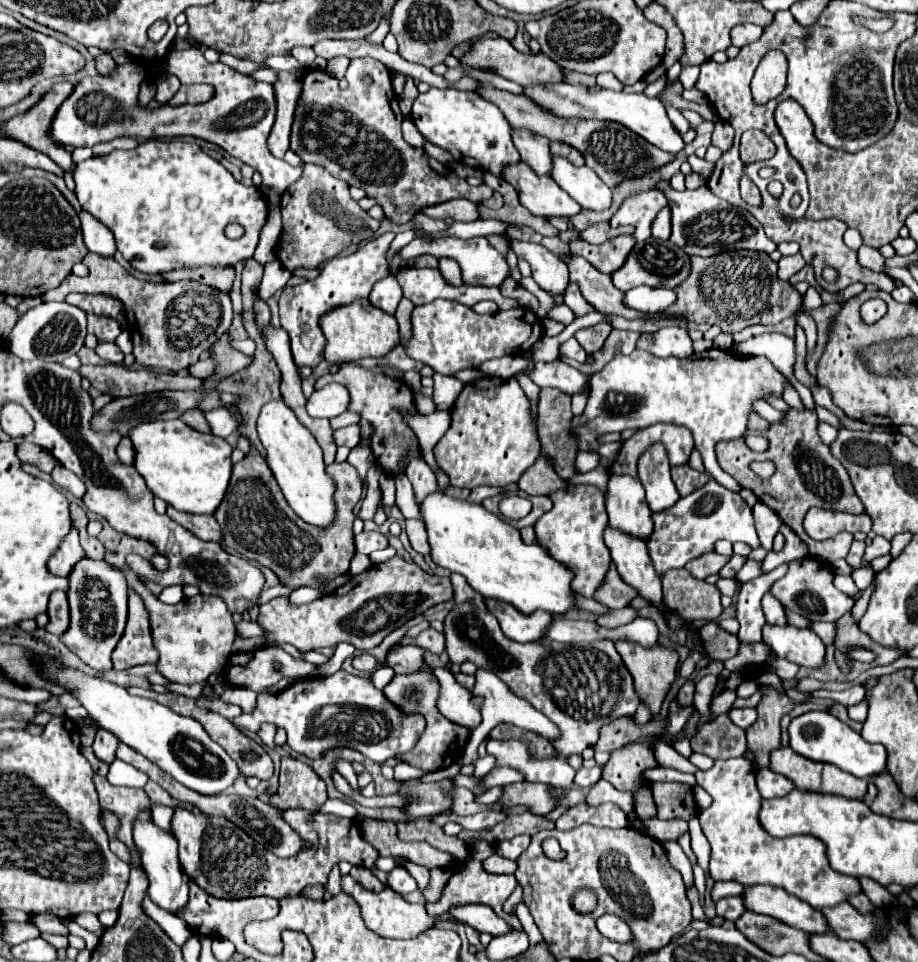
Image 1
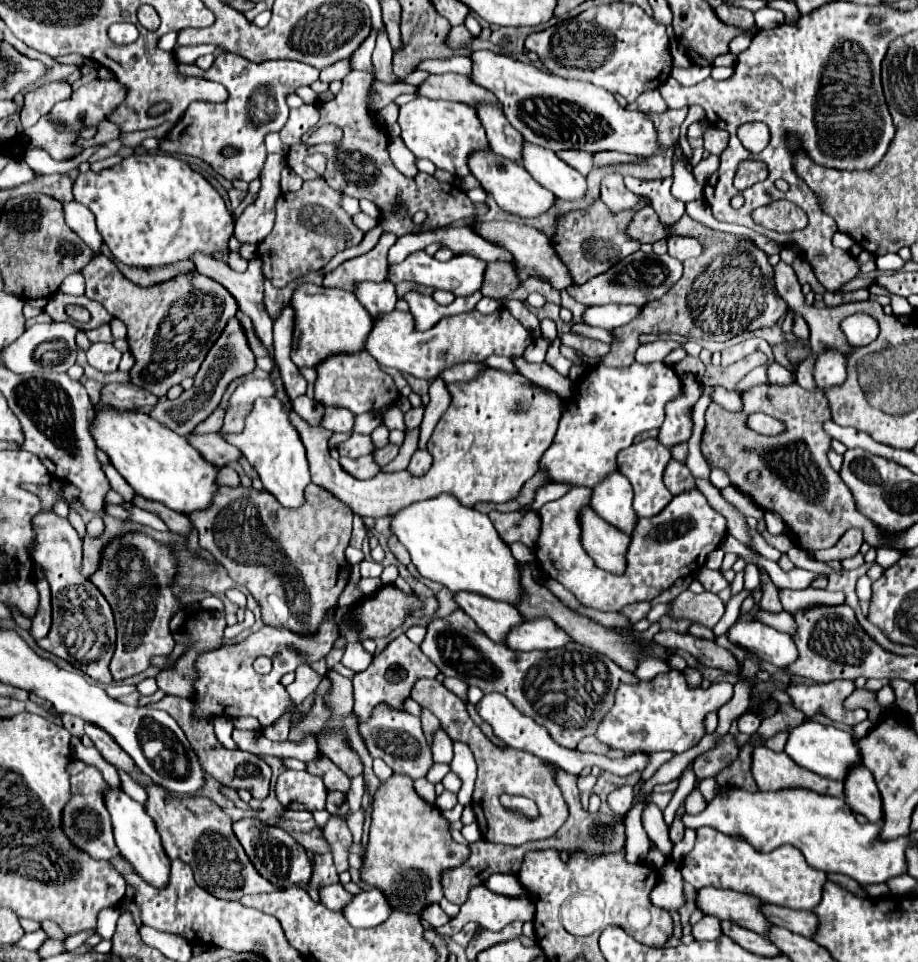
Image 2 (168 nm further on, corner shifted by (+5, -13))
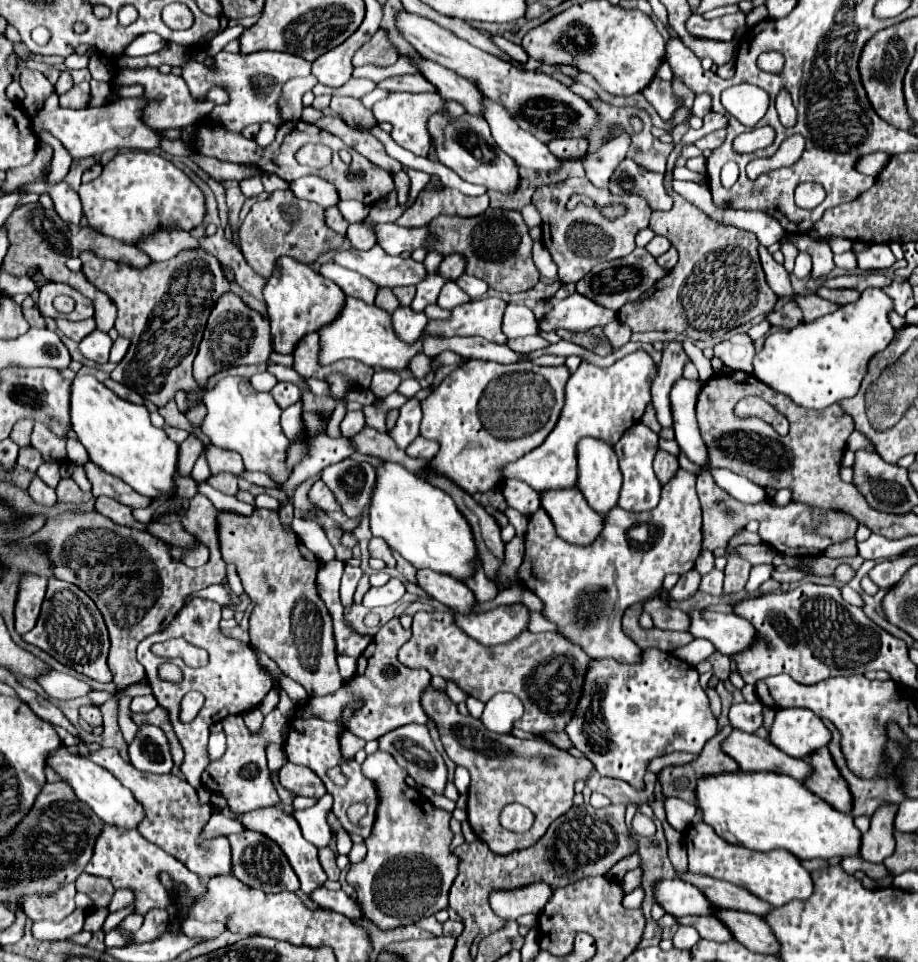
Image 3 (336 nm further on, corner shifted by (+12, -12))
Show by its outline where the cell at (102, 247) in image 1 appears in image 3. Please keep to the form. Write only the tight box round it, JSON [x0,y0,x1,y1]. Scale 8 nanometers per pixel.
[21,181,81,224]

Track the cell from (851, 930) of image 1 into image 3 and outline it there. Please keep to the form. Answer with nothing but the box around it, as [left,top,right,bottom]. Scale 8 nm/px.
[677,870,771,916]

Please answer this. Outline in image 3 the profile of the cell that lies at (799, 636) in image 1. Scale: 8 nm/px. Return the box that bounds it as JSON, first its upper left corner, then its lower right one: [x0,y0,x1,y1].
[689,610,755,654]

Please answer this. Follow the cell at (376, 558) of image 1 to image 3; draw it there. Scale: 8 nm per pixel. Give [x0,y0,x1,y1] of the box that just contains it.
[341,564,363,608]

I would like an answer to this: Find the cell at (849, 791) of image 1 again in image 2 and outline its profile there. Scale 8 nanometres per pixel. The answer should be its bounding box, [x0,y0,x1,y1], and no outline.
[752,745,844,797]

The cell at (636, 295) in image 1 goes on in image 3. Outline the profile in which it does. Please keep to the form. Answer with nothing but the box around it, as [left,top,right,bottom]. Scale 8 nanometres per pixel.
[539,294,617,332]

